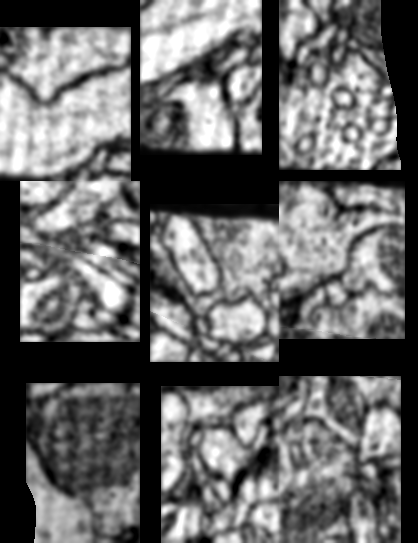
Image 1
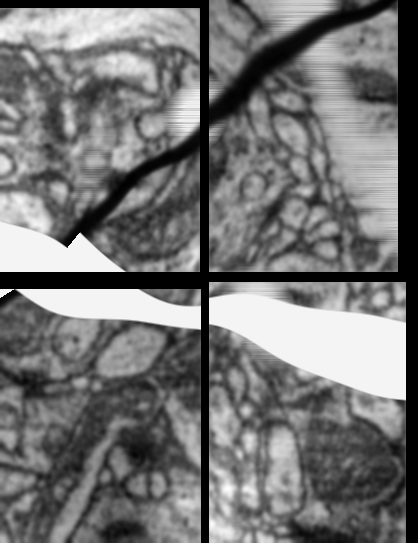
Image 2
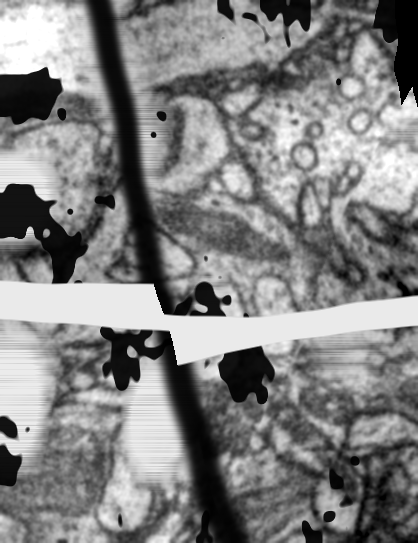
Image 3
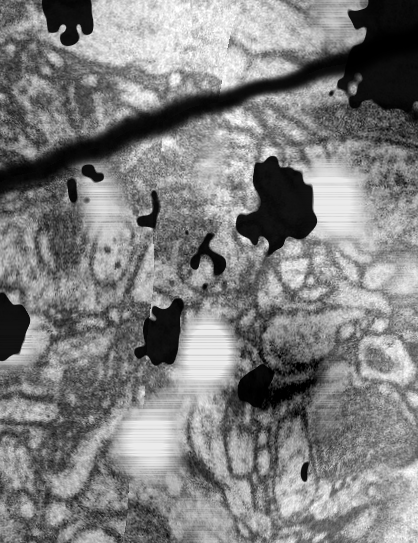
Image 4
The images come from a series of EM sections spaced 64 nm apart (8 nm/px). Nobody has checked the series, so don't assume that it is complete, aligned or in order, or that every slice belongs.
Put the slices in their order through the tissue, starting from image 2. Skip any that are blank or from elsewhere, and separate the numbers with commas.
2, 4, 3, 1

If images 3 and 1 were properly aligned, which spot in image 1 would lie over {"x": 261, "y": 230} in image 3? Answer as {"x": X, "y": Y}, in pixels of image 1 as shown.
{"x": 270, "y": 227}

